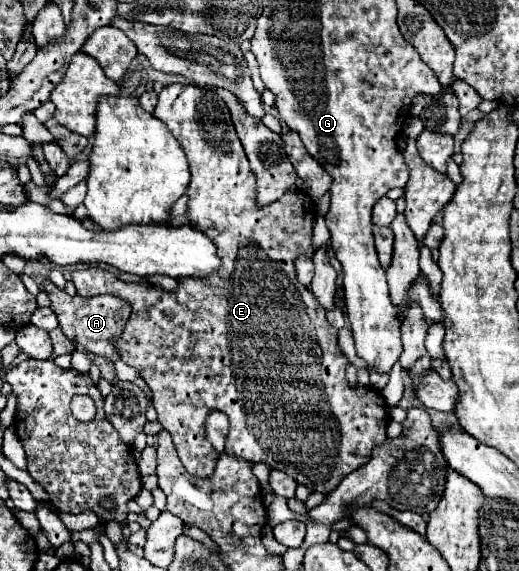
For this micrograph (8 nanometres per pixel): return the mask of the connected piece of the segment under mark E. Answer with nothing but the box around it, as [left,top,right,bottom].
[71,84,389,496]

